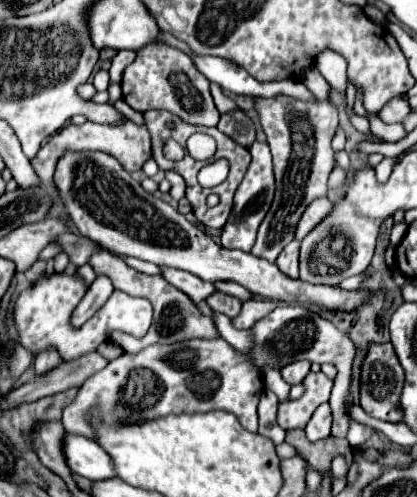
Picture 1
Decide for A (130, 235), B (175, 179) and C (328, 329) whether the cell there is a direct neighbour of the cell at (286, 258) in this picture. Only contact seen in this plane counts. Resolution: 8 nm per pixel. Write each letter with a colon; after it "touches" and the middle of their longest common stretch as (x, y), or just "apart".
A: touches (284, 273)
B: apart
C: apart

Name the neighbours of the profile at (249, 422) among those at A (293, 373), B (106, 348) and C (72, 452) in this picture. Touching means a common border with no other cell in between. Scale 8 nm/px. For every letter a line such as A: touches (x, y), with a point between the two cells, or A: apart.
A: apart
B: touches (116, 357)
C: touches (80, 434)

